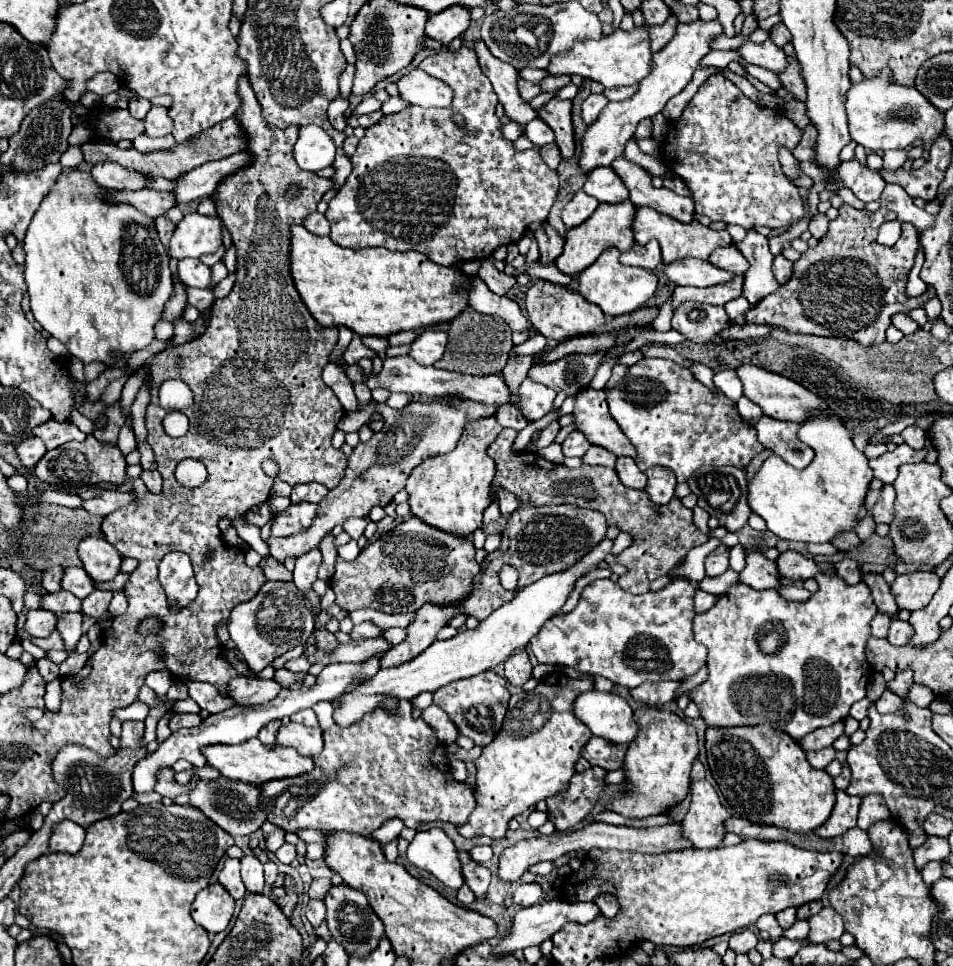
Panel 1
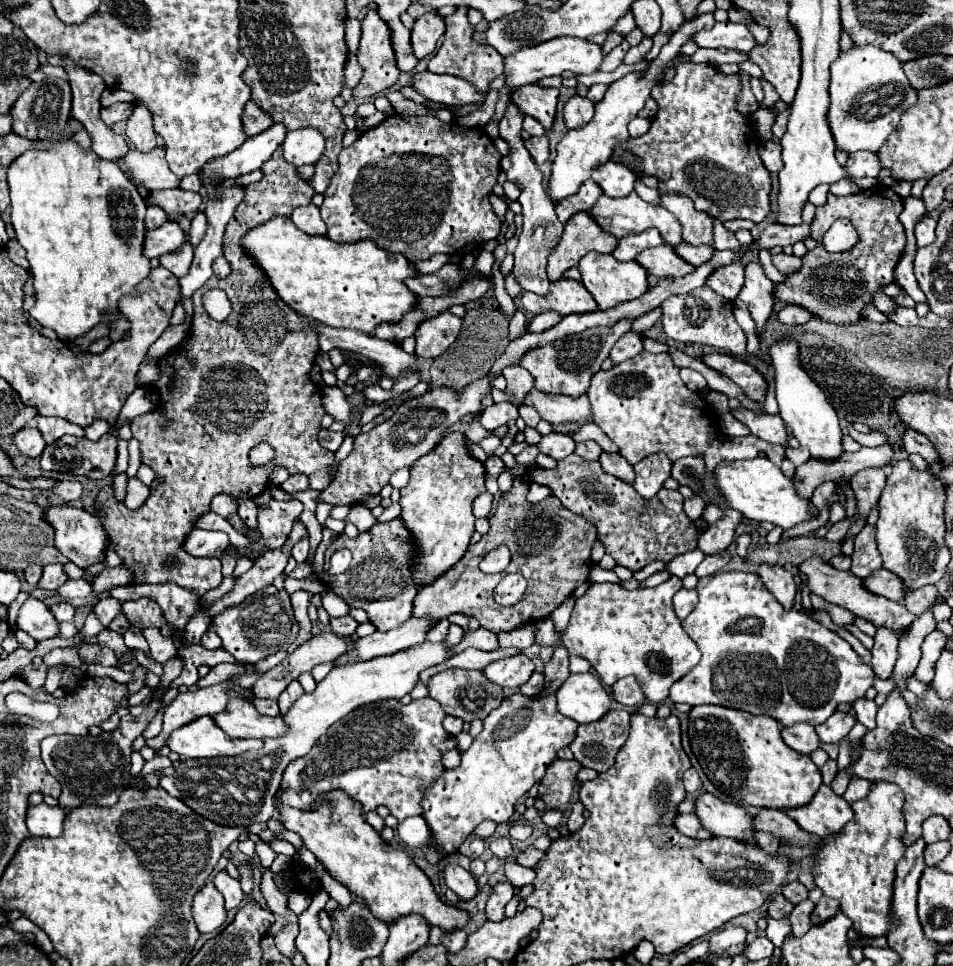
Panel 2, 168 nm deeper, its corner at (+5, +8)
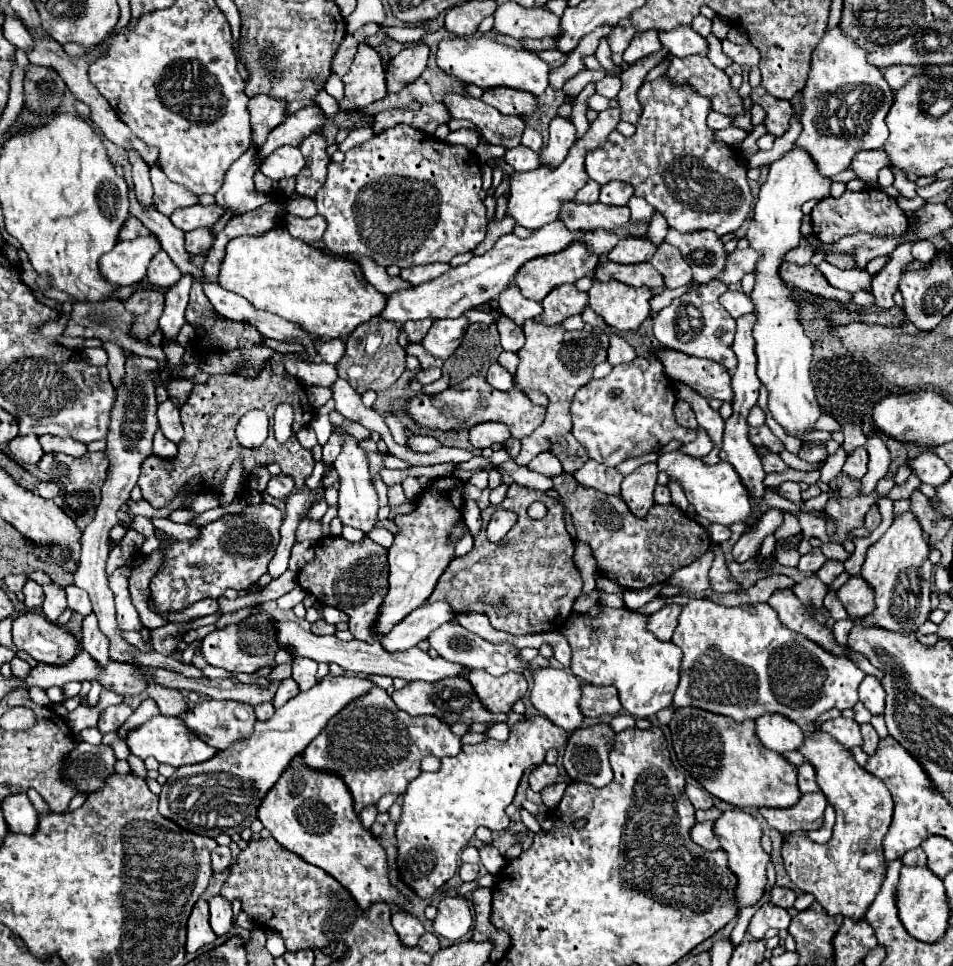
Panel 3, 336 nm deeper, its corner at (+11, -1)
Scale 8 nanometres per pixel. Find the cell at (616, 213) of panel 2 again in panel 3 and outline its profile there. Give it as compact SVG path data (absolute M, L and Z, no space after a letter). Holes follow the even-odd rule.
M575 200L565 202L559 220L567 224L567 228L619 228L629 220L627 206L607 206L601 202L595 204L579 204Z

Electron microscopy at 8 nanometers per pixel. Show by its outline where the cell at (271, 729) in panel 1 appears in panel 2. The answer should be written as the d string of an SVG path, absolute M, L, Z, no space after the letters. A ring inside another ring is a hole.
M255 699L253 705L261 715L279 715L277 701L273 701L273 699Z

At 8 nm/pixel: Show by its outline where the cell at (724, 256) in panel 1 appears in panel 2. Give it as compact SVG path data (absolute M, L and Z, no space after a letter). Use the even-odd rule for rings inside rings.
M683 243L683 245L677 245L675 251L677 251L677 255L681 255L687 263L693 263L695 267L699 267L699 265L711 261L711 257L713 257L713 253L715 253L715 247L713 247L713 245L697 245L697 247L693 247L693 245Z

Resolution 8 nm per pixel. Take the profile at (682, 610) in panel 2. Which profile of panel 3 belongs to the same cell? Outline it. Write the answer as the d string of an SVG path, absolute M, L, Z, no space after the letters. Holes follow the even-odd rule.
M667 604L659 612L647 616L647 630L661 642L671 640L673 630L677 628L677 618L679 618L681 606L677 604Z

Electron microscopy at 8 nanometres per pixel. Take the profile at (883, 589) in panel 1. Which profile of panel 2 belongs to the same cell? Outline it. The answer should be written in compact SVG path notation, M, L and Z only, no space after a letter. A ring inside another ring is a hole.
M865 525L859 535L855 537L855 549L851 555L853 563L851 563L851 573L867 579L873 571L883 567L883 559L877 551L877 541L875 541L875 527Z

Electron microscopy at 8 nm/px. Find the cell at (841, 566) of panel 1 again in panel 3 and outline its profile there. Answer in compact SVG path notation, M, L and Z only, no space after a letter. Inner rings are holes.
M827 560L815 574L823 584L831 584L843 572L843 564L837 560Z

